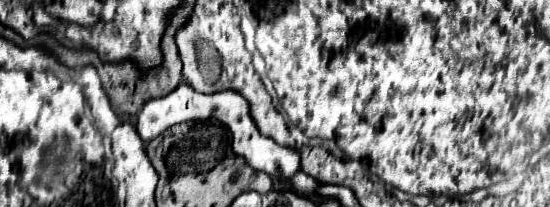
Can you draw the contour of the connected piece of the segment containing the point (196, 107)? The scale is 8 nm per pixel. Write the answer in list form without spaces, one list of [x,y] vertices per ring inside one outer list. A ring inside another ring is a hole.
[[[181,83],[167,97],[153,99],[143,107],[137,117],[137,133],[143,141],[151,141],[169,127],[185,123],[187,113],[203,113],[203,93],[197,93],[187,83]]]

